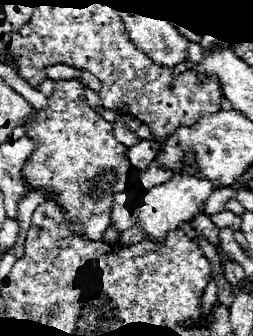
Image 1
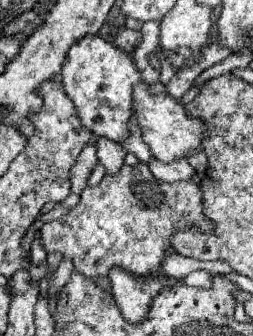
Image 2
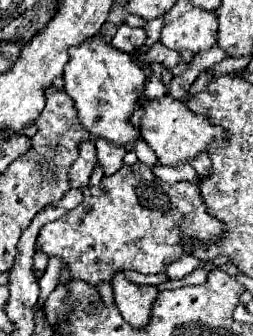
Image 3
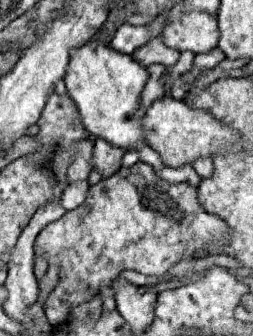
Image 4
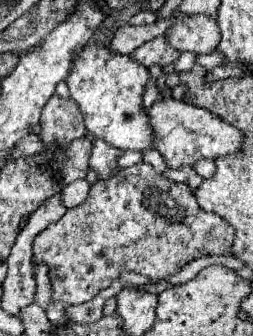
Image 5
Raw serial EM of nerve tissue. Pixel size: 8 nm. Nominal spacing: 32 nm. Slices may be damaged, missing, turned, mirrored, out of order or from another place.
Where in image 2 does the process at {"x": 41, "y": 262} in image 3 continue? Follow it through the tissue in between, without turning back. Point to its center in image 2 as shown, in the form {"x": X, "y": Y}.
{"x": 39, "y": 255}

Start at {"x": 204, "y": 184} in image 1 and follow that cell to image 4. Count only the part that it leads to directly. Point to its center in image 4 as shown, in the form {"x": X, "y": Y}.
{"x": 181, "y": 136}

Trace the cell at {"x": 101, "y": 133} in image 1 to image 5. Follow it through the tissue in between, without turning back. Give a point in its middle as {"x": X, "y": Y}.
{"x": 137, "y": 222}

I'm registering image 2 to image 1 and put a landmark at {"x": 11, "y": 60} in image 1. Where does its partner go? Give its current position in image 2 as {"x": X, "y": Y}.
{"x": 30, "y": 293}

